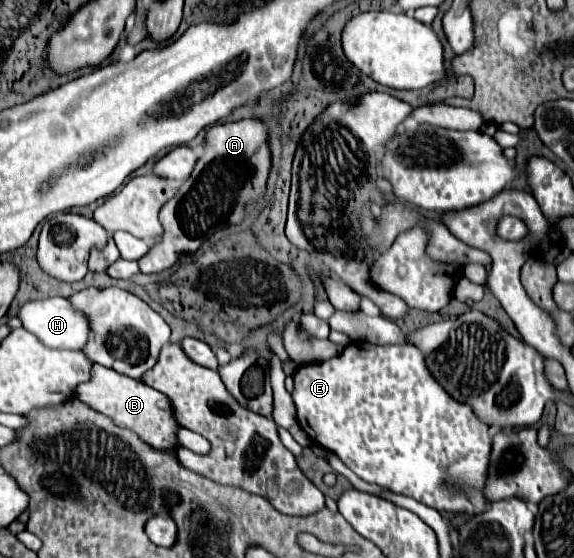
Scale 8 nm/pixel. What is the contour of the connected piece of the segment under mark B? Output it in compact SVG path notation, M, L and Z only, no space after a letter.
M94 364L92 368L92 380L84 382L76 388L78 400L88 404L90 408L110 416L118 426L134 430L142 440L146 440L150 446L158 450L174 450L178 448L178 420L174 416L174 408L166 396L148 384L142 384L142 380L132 380L128 376L122 376L110 368L104 368L100 364Z

